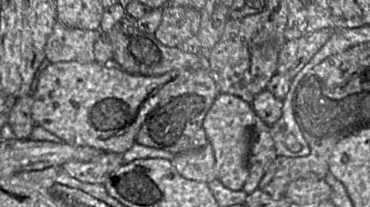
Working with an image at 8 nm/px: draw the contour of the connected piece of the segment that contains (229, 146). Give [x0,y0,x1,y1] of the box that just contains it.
[203,93,259,191]

